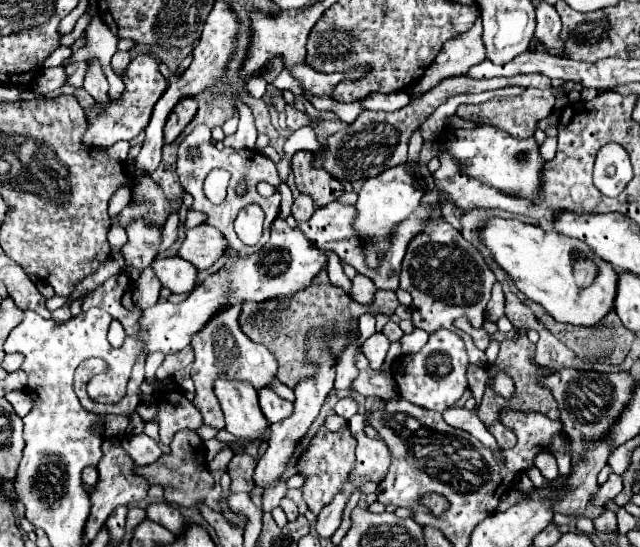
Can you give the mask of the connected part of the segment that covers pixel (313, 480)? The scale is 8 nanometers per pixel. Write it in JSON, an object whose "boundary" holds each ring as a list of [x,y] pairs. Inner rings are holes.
{"boundary":[[[320,428],[320,432],[310,440],[308,450],[298,458],[296,470],[298,474],[304,476],[304,486],[302,486],[304,502],[314,514],[318,514],[322,506],[326,506],[340,492],[342,482],[348,478],[348,474],[356,466],[354,450],[356,450],[356,438],[350,434],[348,428],[340,428],[338,432]]]}

